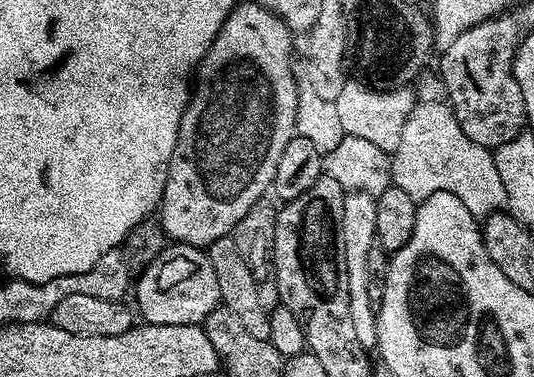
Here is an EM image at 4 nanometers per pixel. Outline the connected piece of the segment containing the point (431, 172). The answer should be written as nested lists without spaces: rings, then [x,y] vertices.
[[[444,100],[425,101],[406,112],[399,147],[391,155],[391,181],[418,203],[435,195],[435,191],[451,191],[478,219],[502,212],[507,205],[507,191],[503,191],[493,153],[463,135],[453,108]]]

